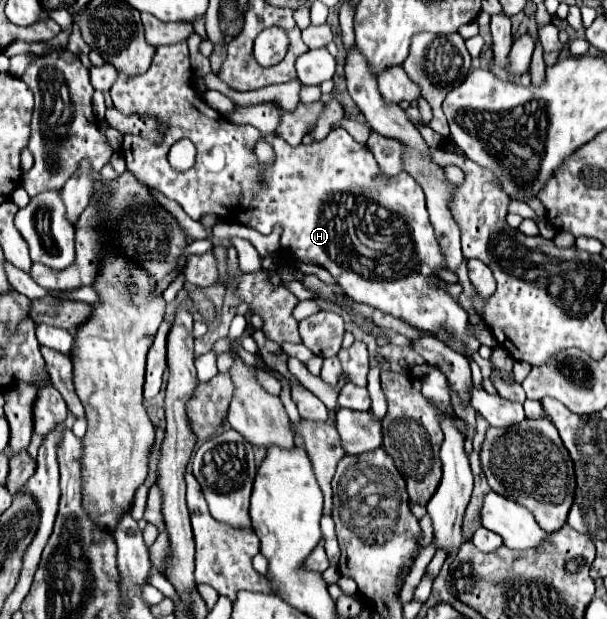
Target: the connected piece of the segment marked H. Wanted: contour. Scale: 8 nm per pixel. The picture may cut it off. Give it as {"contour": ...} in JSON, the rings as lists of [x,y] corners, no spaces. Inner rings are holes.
{"contour":[[[181,41],[173,45],[159,45],[149,71],[145,71],[143,75],[119,73],[115,85],[111,87],[113,105],[117,109],[121,109],[123,113],[151,113],[157,115],[157,119],[161,119],[165,125],[165,137],[161,145],[151,145],[147,139],[131,133],[127,133],[123,139],[123,157],[127,161],[127,169],[139,181],[159,189],[165,197],[175,199],[195,221],[199,221],[205,213],[215,213],[219,219],[237,221],[241,225],[257,229],[263,235],[269,235],[275,225],[281,225],[281,251],[287,257],[297,257],[305,263],[313,261],[319,267],[327,269],[351,299],[391,313],[393,317],[411,321],[411,325],[419,329],[443,331],[447,333],[447,337],[461,341],[465,347],[463,353],[469,357],[479,351],[481,343],[471,333],[467,313],[451,295],[427,283],[427,279],[433,277],[433,271],[443,267],[443,255],[439,253],[439,245],[429,223],[423,189],[409,173],[399,173],[393,179],[381,179],[381,171],[371,149],[357,143],[341,127],[335,127],[321,143],[297,147],[291,147],[279,137],[273,139],[271,135],[267,135],[265,139],[273,145],[277,161],[265,173],[267,189],[263,191],[257,185],[257,177],[263,173],[263,169],[257,165],[257,157],[253,153],[259,131],[251,125],[229,123],[223,115],[211,109],[205,99],[201,99],[193,89],[193,79],[195,71],[189,61],[187,41]],[[179,139],[191,139],[191,143],[197,147],[197,163],[187,173],[177,173],[167,163],[167,151]]]}

